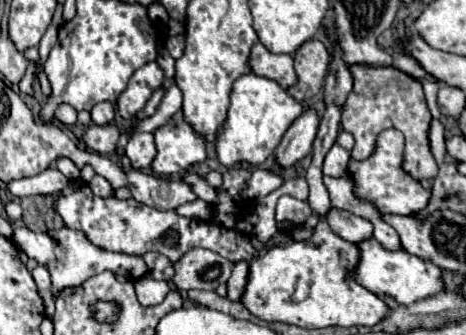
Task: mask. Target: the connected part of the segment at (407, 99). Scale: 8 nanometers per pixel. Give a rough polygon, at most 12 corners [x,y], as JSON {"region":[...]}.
{"region":[[353,64],[341,118],[353,160],[395,128],[403,170],[437,176],[421,84],[397,68]]}

